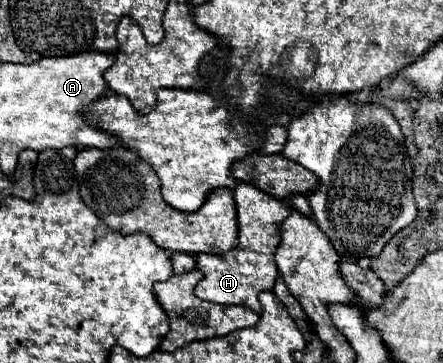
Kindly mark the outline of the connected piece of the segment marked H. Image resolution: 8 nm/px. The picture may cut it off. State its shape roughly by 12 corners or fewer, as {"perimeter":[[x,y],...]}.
{"perimeter":[[238,184],[240,244],[198,254],[196,296],[250,306],[278,278],[274,254],[292,204]]}

